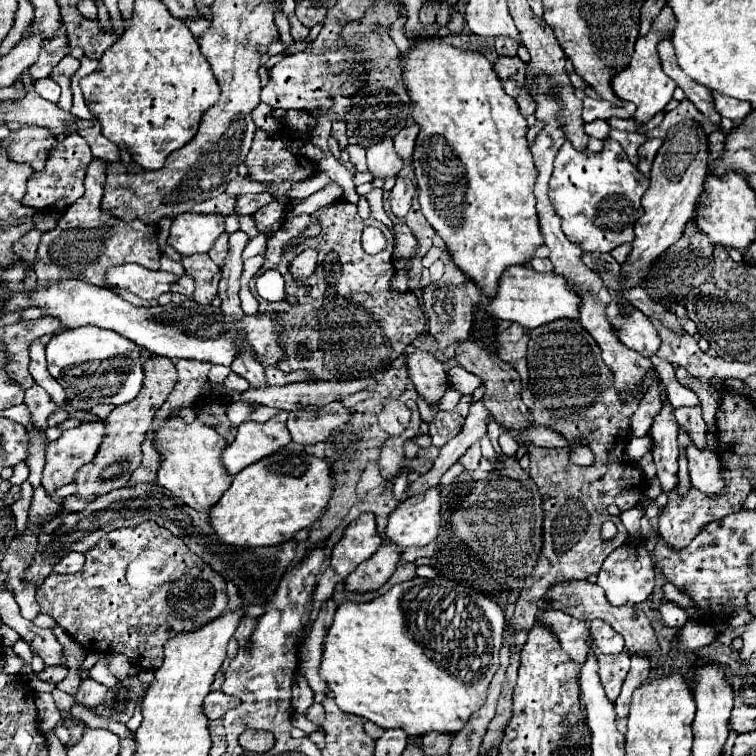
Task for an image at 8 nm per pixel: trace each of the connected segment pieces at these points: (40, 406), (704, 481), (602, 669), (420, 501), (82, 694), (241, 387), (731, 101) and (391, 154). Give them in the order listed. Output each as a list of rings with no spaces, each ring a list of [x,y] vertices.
[[[33,384],[25,392],[25,404],[31,410],[31,420],[33,420],[35,428],[45,430],[47,428],[47,416],[55,412],[55,406],[51,406],[51,398],[45,394],[45,390],[39,388],[37,384]]]
[[[693,444],[685,448],[685,454],[689,460],[691,484],[705,494],[719,494],[719,490],[723,490],[723,478],[719,478],[719,458],[715,458],[709,448],[699,450]]]
[[[621,652],[615,656],[607,656],[607,654],[597,654],[599,660],[599,674],[601,674],[601,682],[605,688],[605,694],[611,702],[617,700],[623,680],[629,672],[629,654]]]
[[[437,486],[427,488],[397,504],[389,514],[387,538],[401,548],[425,546],[439,534],[441,522],[441,494]]]
[[[87,678],[87,680],[81,682],[75,700],[77,700],[81,706],[85,706],[85,708],[95,710],[95,708],[103,706],[103,702],[105,702],[105,694],[107,694],[107,688],[105,688],[103,684],[95,682],[93,678]]]
[[[231,372],[228,377],[224,380],[223,384],[231,390],[237,392],[244,392],[249,388],[249,383],[243,377]]]
[[[713,92],[713,100],[715,100],[717,112],[719,112],[723,118],[731,118],[733,122],[743,120],[743,118],[753,110],[749,102],[735,100],[735,98],[723,96],[723,94],[719,94],[719,92]]]
[[[383,140],[381,144],[367,148],[367,166],[373,178],[397,176],[403,166],[403,160],[393,150],[393,140]]]

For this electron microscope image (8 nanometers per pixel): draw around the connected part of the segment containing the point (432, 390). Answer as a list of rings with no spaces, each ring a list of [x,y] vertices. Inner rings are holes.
[[[411,348],[405,354],[405,362],[409,378],[415,384],[417,392],[425,398],[425,402],[439,402],[443,392],[449,388],[443,364],[431,352],[421,348]]]

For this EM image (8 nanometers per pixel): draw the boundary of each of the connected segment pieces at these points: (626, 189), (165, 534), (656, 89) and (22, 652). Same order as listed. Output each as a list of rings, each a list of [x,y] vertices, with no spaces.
[[[607,138],[601,152],[587,152],[587,150],[579,152],[567,140],[559,148],[553,166],[555,168],[553,168],[551,182],[549,182],[549,198],[551,198],[555,212],[561,216],[563,234],[571,242],[581,246],[585,252],[611,252],[613,248],[617,248],[621,244],[631,244],[635,240],[633,228],[635,228],[635,222],[643,216],[641,196],[649,188],[649,178],[645,178],[637,170],[637,166],[633,166],[629,162],[629,158],[619,142]]]
[[[143,522],[133,528],[119,528],[101,538],[85,552],[85,566],[75,574],[51,572],[37,586],[41,612],[49,614],[65,632],[89,652],[125,654],[135,666],[157,670],[163,664],[163,644],[169,636],[185,630],[197,630],[203,622],[217,618],[227,610],[225,580],[195,556],[177,536],[155,522]]]
[[[665,6],[665,8],[661,10],[661,14],[653,20],[649,34],[647,34],[647,36],[641,36],[641,38],[635,42],[635,52],[633,52],[631,64],[629,64],[625,70],[621,70],[617,76],[613,76],[613,80],[611,80],[613,90],[615,90],[615,94],[617,94],[621,100],[631,100],[631,102],[635,102],[637,110],[635,110],[633,118],[635,118],[637,122],[641,122],[641,124],[649,122],[657,112],[661,112],[661,110],[667,106],[667,102],[673,98],[673,90],[677,88],[677,84],[661,70],[661,62],[659,62],[659,54],[657,54],[657,44],[673,34],[675,24],[677,24],[677,20],[675,20],[673,10],[671,10],[669,6]]]
[[[19,640],[14,644],[14,646],[12,648],[13,648],[14,652],[24,662],[24,666],[23,666],[21,672],[28,665],[30,666],[30,669],[31,669],[31,660],[32,660],[33,654],[30,650],[30,646],[25,641]]]

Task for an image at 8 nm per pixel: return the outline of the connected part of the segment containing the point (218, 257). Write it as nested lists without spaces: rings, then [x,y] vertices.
[[[223,232],[223,236],[219,236],[217,242],[213,244],[213,248],[215,248],[213,250],[213,256],[215,256],[213,260],[217,262],[217,266],[223,266],[223,262],[225,262],[225,256],[227,256],[227,250],[229,250],[227,244],[229,244],[229,234],[227,232]]]

